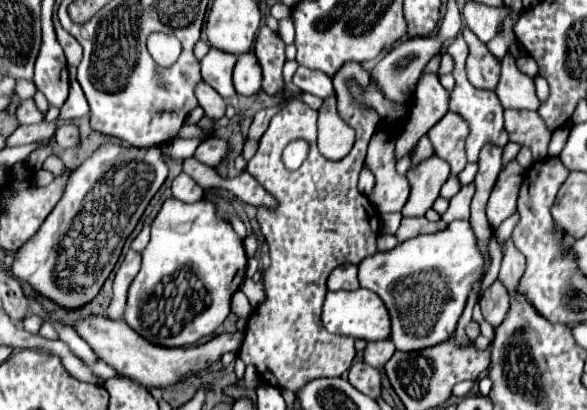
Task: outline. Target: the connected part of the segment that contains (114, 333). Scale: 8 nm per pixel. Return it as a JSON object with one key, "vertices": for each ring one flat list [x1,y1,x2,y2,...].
{"vertices":[[99,314,77,320,73,324,73,330,95,350,95,354,105,364,115,368,119,376,131,378,131,380,143,384,145,388,171,386,171,384,183,380,189,372,203,370,203,368,211,366,225,352,239,350,239,346,243,342,243,332,235,332,235,334,223,332,223,334,211,338,209,342,205,342,201,346,165,348,165,346,155,346,149,340,145,340,143,336,139,336,137,332,133,332,133,328,129,328,129,324,125,324,125,320,109,320,107,316,99,316]]}

